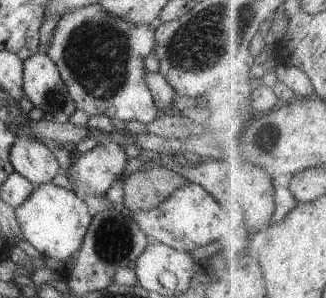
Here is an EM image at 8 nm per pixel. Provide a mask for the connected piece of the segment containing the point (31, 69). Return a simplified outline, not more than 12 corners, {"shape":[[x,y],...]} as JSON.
{"shape":[[23,60],[23,91],[65,123],[77,109],[55,62]]}

